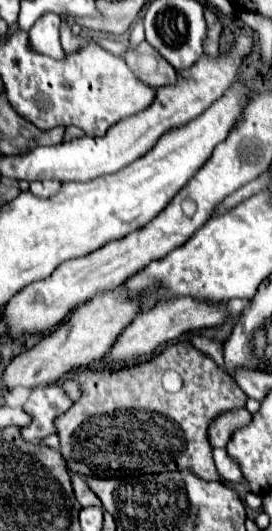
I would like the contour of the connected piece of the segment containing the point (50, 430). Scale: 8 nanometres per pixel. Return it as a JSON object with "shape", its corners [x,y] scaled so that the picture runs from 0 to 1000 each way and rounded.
{"shape":[[[158,727],[121,731],[107,753],[92,757],[85,772],[114,783],[114,798],[70,806],[85,829],[151,836],[165,821],[188,821],[210,814],[202,787],[224,783],[261,768],[254,746],[232,738],[224,727]]]}

